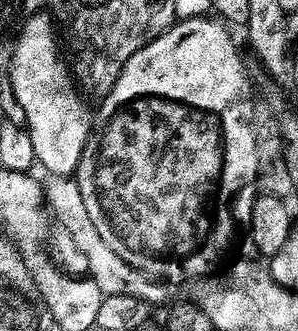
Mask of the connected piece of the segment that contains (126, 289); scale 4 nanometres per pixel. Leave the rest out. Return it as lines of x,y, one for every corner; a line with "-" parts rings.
35,165
32,174
37,179
43,179
44,191
46,193
47,207
52,214
60,214
64,226
76,234
76,242
78,246
88,254
90,258
90,268
88,274
90,279
98,284
98,288
103,292
104,296
130,296
140,301
144,301
152,308
162,306
168,303
175,290
169,283
152,279
148,274
142,273
140,269
134,268
130,264
126,264
124,260
116,252
111,251
107,247
105,240
99,235
98,228
94,225
94,220
87,211
86,204
83,203
81,188
77,185
75,179
67,175
46,174
43,166

